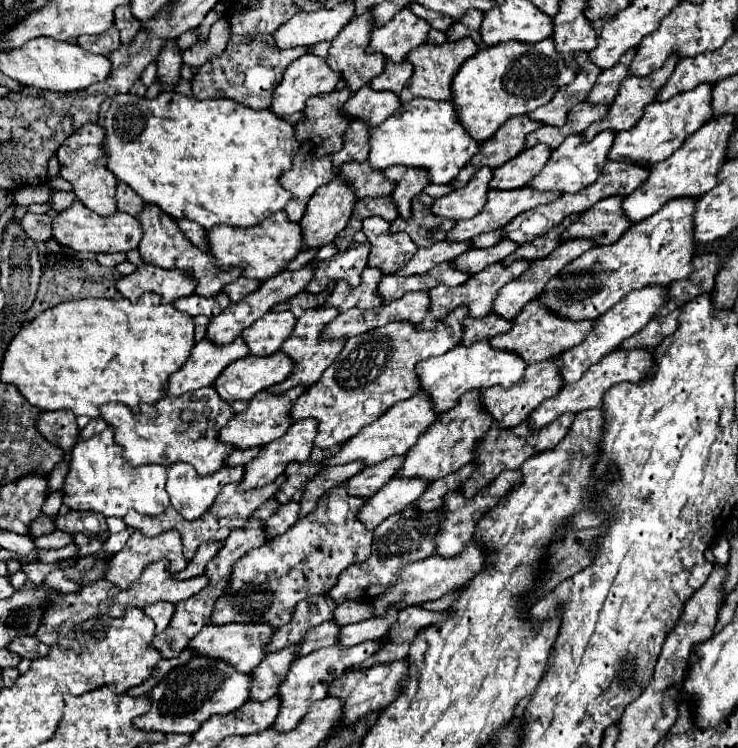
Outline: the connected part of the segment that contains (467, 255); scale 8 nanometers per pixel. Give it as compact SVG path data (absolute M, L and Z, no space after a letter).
M499 240L495 246L489 248L469 248L459 258L453 260L453 264L463 272L481 272L483 268L505 260L509 254L513 254L519 246L513 244L513 240Z

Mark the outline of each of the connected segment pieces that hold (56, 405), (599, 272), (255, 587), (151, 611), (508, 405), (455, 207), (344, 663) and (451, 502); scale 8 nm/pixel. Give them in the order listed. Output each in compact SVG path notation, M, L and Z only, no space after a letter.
M147 292L143 294L135 304L129 302L127 298L85 298L85 300L71 300L71 302L63 302L57 304L49 310L45 310L43 314L39 314L33 322L25 324L15 340L9 344L9 348L5 350L5 358L3 358L3 368L1 368L1 380L3 382L11 382L19 388L19 392L25 396L25 400L41 410L71 410L73 414L85 414L89 418L99 418L99 406L101 404L109 404L109 402L121 402L125 406L129 406L133 412L139 412L139 404L155 404L157 400L161 400L167 394L167 384L169 384L169 376L173 372L177 372L185 360L189 358L189 352L195 346L195 338L193 338L193 318L189 314L179 312L177 308L173 308L173 304L163 304L161 296Z
M669 200L665 208L653 216L635 222L615 244L595 246L567 264L545 288L541 302L553 312L583 320L605 314L611 306L623 300L631 290L643 286L669 286L673 280L689 276L693 270L695 236L693 236L693 210L697 200Z
M343 484L335 486L319 498L319 504L311 514L297 520L289 532L247 552L233 568L231 586L215 604L211 624L267 620L273 626L285 626L293 618L299 600L327 594L347 566L361 564L371 556L373 530L365 530L361 520L357 520L357 512L363 504L365 498L349 496Z
M157 602L157 604L149 604L143 608L147 616L153 618L153 622L157 624L157 632L163 632L167 628L167 624L171 622L171 616L175 614L175 604L165 604L165 602Z
M555 356L553 360L543 360L541 364L529 364L525 370L525 376L521 382L513 384L513 388L501 388L501 386L491 386L481 392L481 402L485 408L493 414L493 418L499 422L501 428L513 428L521 424L523 420L529 418L529 414L547 398L557 396L557 392L565 386L561 380L561 360Z
M485 166L479 168L465 188L453 190L451 194L437 198L433 204L433 212L437 216L455 218L455 220L473 218L485 206L485 196L489 192L489 178L493 178L493 170Z
M383 640L377 642L363 642L357 646L333 646L333 648L321 648L317 652L311 652L307 656L295 658L291 664L291 670L287 674L287 678L281 682L279 686L279 696L281 696L281 710L279 716L275 720L277 730L285 732L285 730L293 730L299 720L305 716L305 712L309 710L309 706L317 700L323 700L325 696L329 696L329 684L337 678L343 676L351 666L357 666L361 662L365 662L369 656L373 656L379 648L383 646Z
M513 470L513 472L501 472L501 476L497 476L497 480L493 480L493 484L489 484L489 488L481 490L477 496L473 498L465 498L461 490L455 490L455 492L449 492L445 496L445 504L443 508L447 510L447 516L441 524L441 530L435 538L435 544L437 544L437 554L441 552L441 556L449 558L449 556L457 556L463 552L463 546L467 542L473 540L473 534L475 534L475 528L477 528L477 522L483 518L483 514L487 514L493 506L497 506L505 494L509 494L515 486L519 486L523 482L523 476L521 476L521 470Z

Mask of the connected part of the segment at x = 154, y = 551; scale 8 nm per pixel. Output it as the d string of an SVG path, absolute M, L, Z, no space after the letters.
M135 530L135 532L129 536L125 548L119 550L119 552L113 556L113 560L111 560L111 564L109 564L107 572L105 572L105 580L117 584L117 590L127 590L129 584L133 584L133 582L139 580L141 572L143 572L151 562L157 562L157 560L161 560L161 558L167 558L167 560L171 562L169 572L177 574L177 572L185 570L187 560L185 560L185 556L183 556L181 536L177 536L177 532L173 532L173 530L169 530L169 532L163 532L161 536L151 536L151 538L149 538L149 536L145 536L145 534L141 534L141 532Z

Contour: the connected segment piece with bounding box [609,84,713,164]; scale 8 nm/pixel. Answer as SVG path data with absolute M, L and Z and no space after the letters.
M699 84L697 88L681 92L681 94L673 96L671 100L665 100L665 102L655 100L653 104L645 106L645 116L631 130L619 132L615 136L609 158L611 160L629 158L639 164L657 164L657 162L669 158L669 154L679 150L683 146L683 142L695 130L699 130L705 122L709 122L713 118L713 108L709 108L709 92L713 92L711 88L713 88L713 84Z

